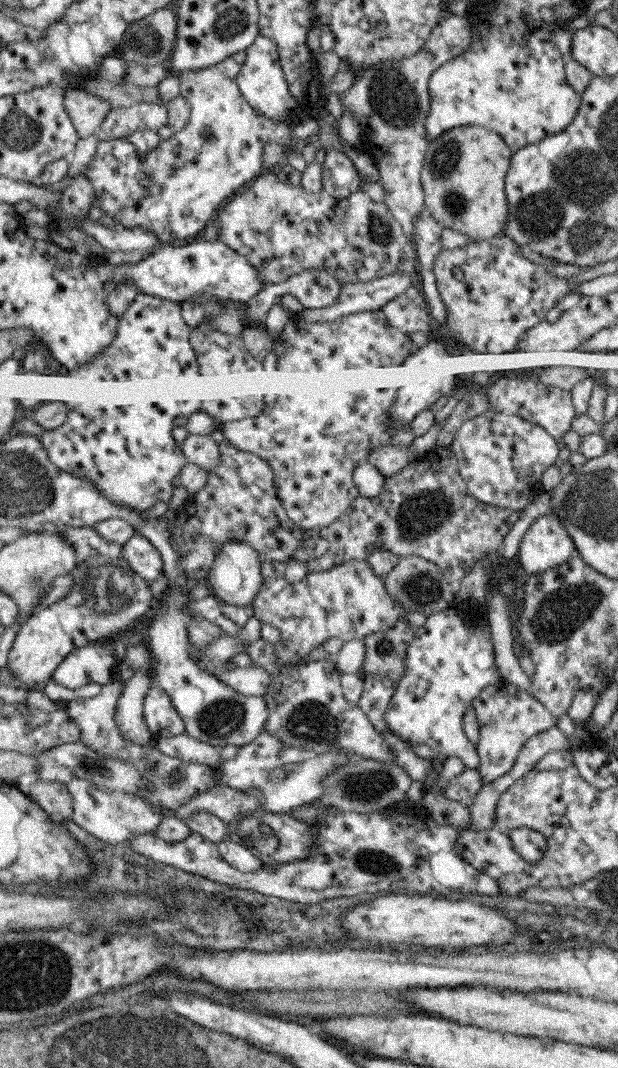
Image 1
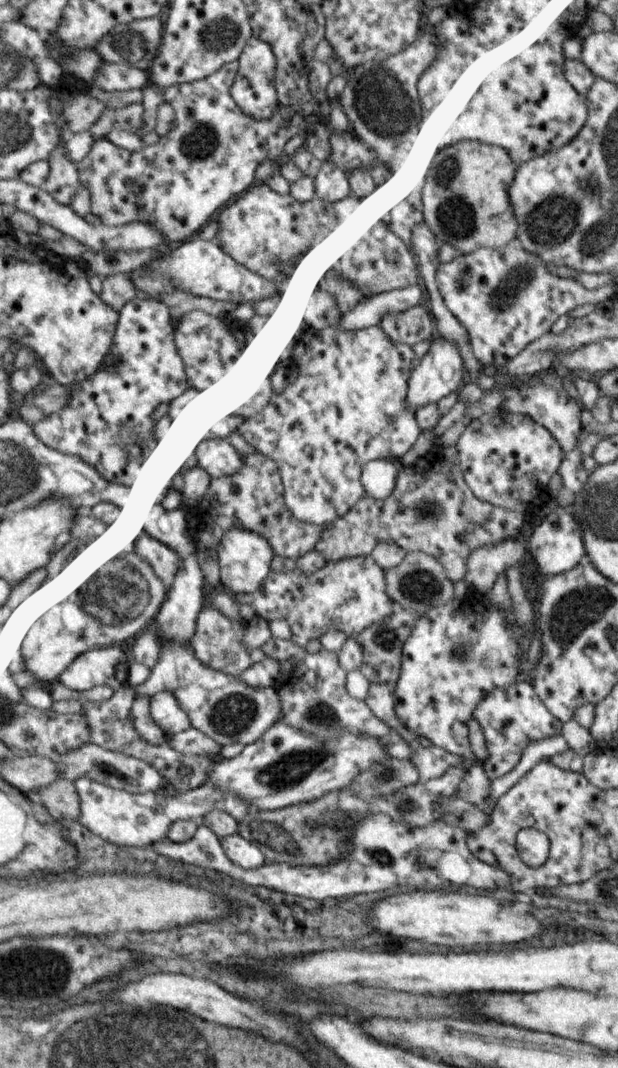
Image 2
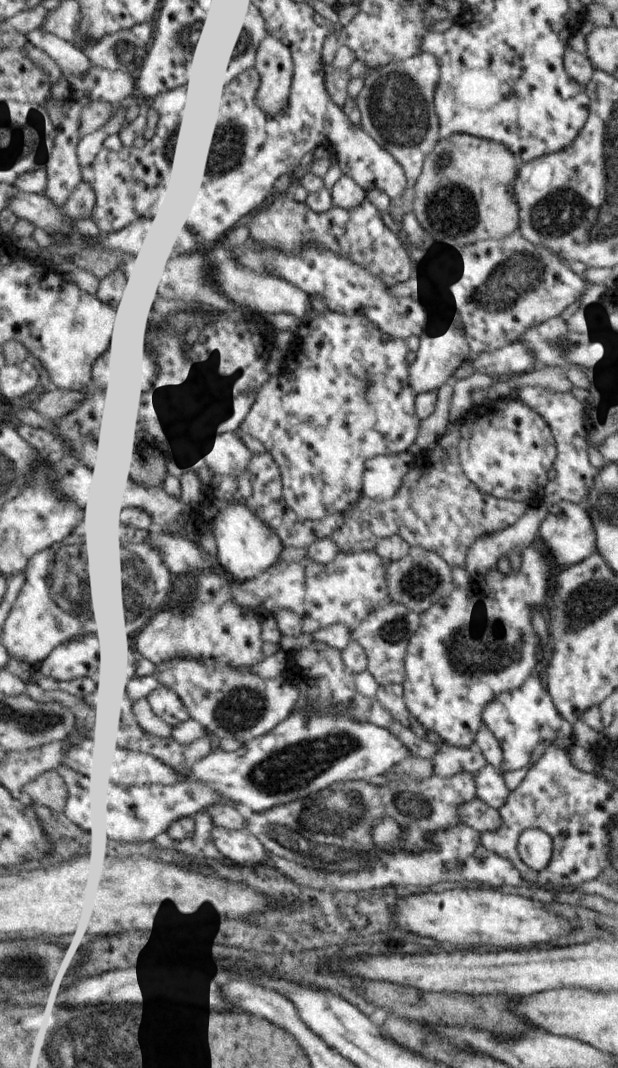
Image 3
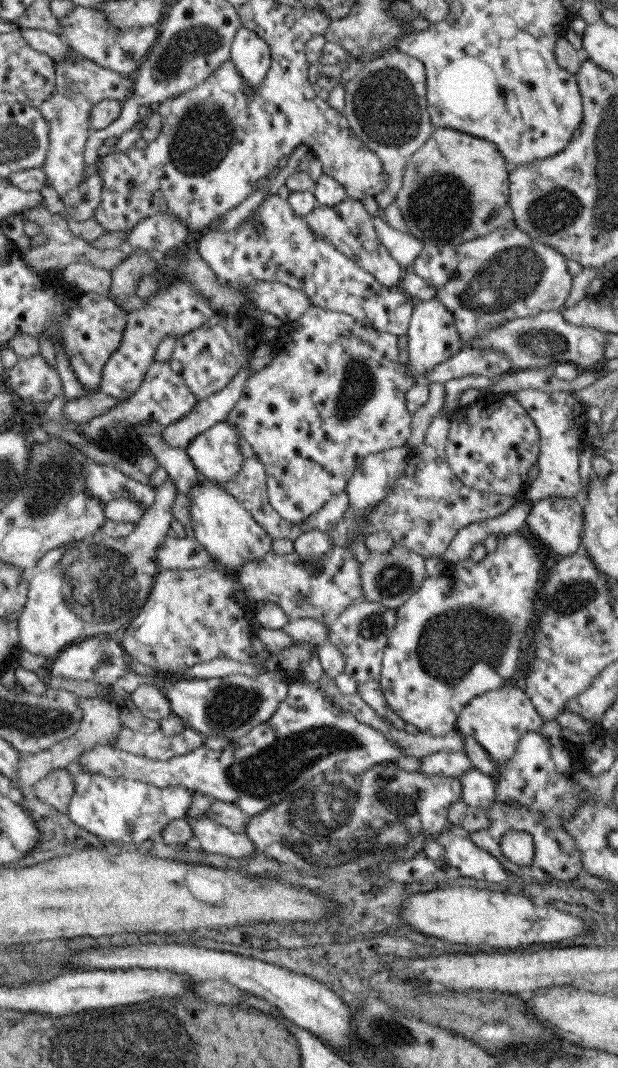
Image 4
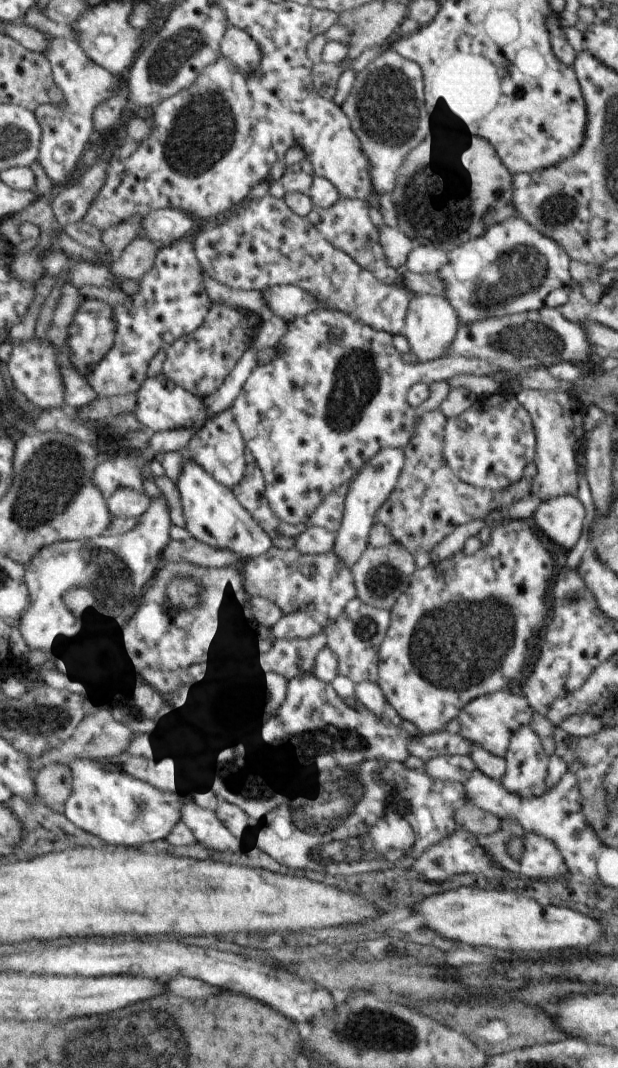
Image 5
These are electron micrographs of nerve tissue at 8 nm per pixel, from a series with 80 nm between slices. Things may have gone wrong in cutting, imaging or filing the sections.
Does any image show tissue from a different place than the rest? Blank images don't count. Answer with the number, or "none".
none

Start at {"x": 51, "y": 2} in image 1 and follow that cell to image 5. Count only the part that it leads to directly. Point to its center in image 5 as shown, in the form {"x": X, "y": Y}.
{"x": 104, "y": 32}

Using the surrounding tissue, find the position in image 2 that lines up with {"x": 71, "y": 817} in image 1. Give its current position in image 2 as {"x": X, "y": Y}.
{"x": 79, "y": 817}

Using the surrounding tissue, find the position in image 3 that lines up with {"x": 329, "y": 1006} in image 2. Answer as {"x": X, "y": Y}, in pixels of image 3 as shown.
{"x": 331, "y": 1001}

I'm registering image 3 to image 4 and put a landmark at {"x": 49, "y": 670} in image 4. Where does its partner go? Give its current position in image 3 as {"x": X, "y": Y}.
{"x": 38, "y": 668}

